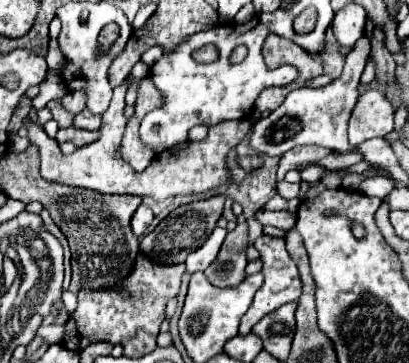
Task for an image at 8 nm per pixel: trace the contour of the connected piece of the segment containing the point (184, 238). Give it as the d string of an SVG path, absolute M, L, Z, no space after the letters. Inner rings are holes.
M213 196L207 200L199 200L199 202L191 202L185 206L175 208L167 218L163 218L153 232L149 232L143 240L141 240L141 248L143 252L153 258L155 262L161 264L177 264L177 262L185 262L187 254L197 250L213 232L217 220L221 218L223 212L223 202L225 196Z

